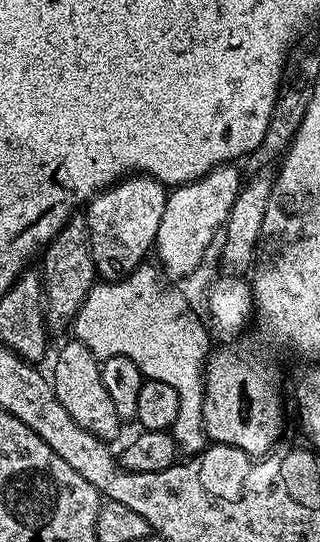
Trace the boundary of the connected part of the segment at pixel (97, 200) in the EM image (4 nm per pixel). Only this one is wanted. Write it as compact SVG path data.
M133 174L96 195L86 207L92 256L101 280L124 279L137 271L155 248L158 225L166 213L169 188L149 175Z

